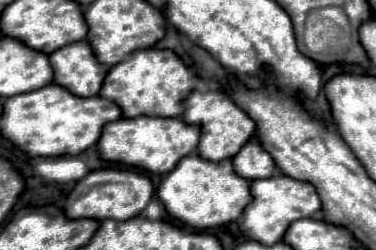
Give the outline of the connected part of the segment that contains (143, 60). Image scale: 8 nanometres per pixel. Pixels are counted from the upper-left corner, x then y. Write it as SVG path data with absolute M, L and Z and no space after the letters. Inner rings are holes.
M137 50L107 72L107 82L99 90L101 98L115 102L123 110L123 118L135 116L181 116L183 100L193 90L197 78L171 50Z

